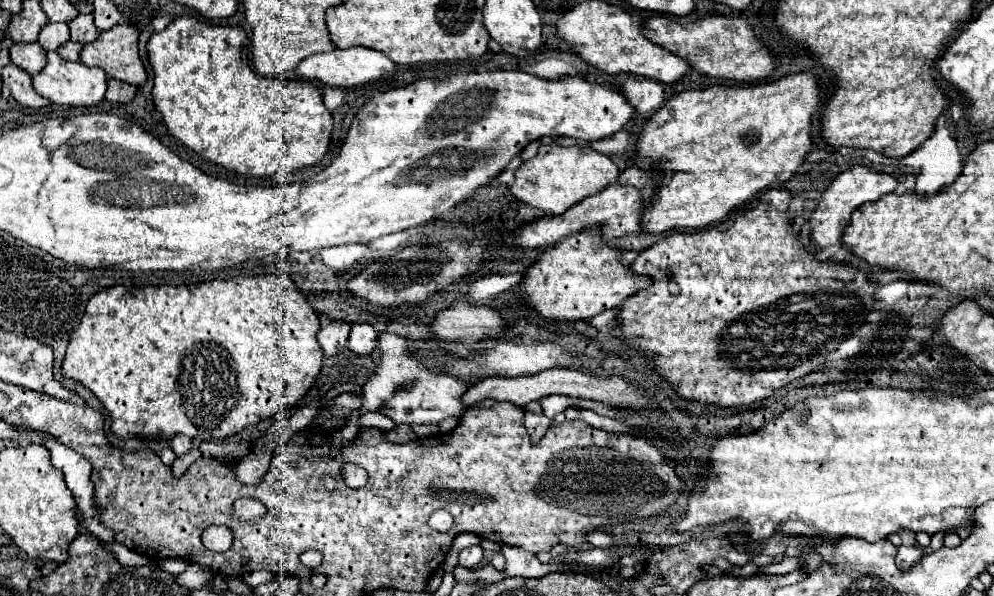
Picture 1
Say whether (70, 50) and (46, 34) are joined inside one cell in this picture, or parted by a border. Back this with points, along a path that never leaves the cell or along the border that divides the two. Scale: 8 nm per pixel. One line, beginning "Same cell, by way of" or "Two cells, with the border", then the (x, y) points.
Two cells, with the border (57, 51), (57, 48), (59, 48), (59, 46), (62, 46), (63, 44), (65, 44), (65, 42), (68, 42), (70, 39)

